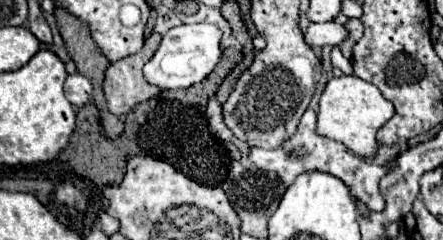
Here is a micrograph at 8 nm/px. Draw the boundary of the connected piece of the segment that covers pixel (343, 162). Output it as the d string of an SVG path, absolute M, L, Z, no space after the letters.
M307 109L299 121L299 127L297 127L297 133L293 135L293 139L285 141L279 149L271 149L271 151L253 147L251 149L251 161L263 171L275 171L285 185L291 185L301 173L311 171L311 169L331 173L331 175L339 177L351 189L351 195L355 199L361 199L363 203L367 203L371 211L383 211L385 199L379 193L379 181L387 173L387 167L367 163L367 161L363 161L363 157L345 149L343 143L337 143L337 141L331 141L331 139L319 135L315 123L317 123L317 113L313 109Z

